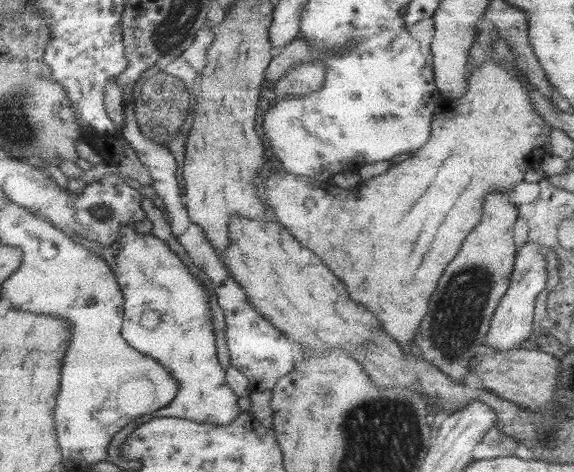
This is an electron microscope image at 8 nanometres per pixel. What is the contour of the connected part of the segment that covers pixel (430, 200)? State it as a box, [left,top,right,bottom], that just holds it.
[260,37,553,354]

